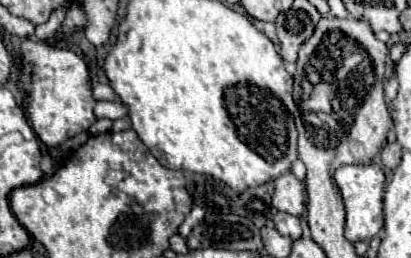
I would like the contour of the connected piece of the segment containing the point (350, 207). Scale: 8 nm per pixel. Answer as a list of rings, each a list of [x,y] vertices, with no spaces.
[[[361,164],[361,166],[341,166],[335,170],[335,182],[341,188],[347,222],[345,222],[345,238],[349,242],[371,240],[383,228],[383,184],[385,174],[377,164]]]

